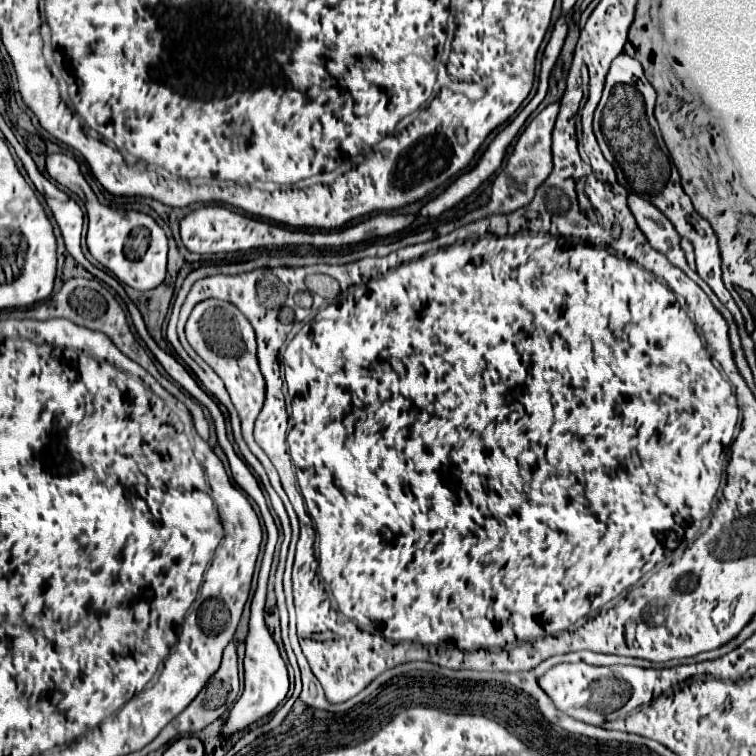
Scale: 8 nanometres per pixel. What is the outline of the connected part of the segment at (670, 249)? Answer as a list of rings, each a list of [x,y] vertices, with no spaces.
[[[631,193],[627,197],[627,205],[637,221],[637,227],[649,241],[649,245],[653,249],[661,251],[675,267],[681,267],[683,271],[687,271],[689,267],[685,263],[685,255],[679,247],[679,235],[673,229],[671,221],[665,215],[661,215],[661,211],[655,209],[649,201],[641,199],[635,193]]]

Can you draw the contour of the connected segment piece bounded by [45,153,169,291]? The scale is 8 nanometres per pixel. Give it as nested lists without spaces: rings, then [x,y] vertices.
[[[63,153],[47,155],[45,169],[53,181],[73,191],[85,203],[89,219],[87,249],[105,269],[109,269],[121,283],[137,291],[149,291],[163,283],[167,271],[167,249],[169,249],[167,235],[149,215],[134,210],[122,211],[113,205],[101,204],[91,191],[91,187],[87,185],[87,181],[83,179],[77,161],[69,155]]]

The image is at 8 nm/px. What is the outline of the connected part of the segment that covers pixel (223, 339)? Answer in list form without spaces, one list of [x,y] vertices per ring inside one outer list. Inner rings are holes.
[[[207,299],[201,301],[185,327],[187,333],[187,341],[191,343],[191,347],[195,349],[195,353],[207,361],[207,365],[223,379],[233,405],[239,411],[241,417],[241,429],[243,429],[243,439],[247,441],[249,449],[255,453],[255,457],[261,461],[261,465],[265,467],[271,485],[275,485],[275,489],[281,489],[279,485],[279,475],[273,467],[273,463],[269,461],[269,457],[263,453],[263,449],[255,443],[253,439],[253,425],[257,415],[263,409],[263,401],[265,401],[265,379],[261,377],[259,371],[259,363],[257,363],[257,343],[255,343],[255,331],[251,327],[251,323],[239,313],[239,309],[227,301],[219,301],[219,299]]]

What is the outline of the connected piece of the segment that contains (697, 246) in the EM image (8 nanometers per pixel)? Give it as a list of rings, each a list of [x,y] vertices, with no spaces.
[[[683,219],[677,223],[683,223],[683,225],[677,225],[679,235],[687,237],[693,243],[699,277],[713,289],[713,293],[719,297],[721,303],[729,305],[733,299],[721,281],[721,255],[719,255],[717,237],[711,225],[707,225],[703,219],[699,223],[695,223],[693,219],[691,221]]]

